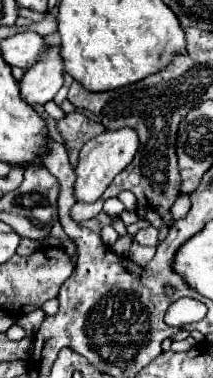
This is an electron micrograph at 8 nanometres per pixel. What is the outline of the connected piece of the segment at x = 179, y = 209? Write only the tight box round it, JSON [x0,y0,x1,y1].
[171,197,191,221]

